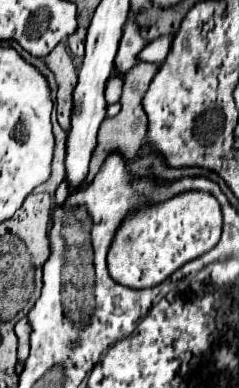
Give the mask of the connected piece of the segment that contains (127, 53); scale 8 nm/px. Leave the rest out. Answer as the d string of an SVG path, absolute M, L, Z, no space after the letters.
M128 22L124 28L124 36L120 40L118 56L116 56L116 66L118 66L118 76L122 78L134 64L136 64L136 54L146 46L148 42L140 36L138 26L134 22Z

